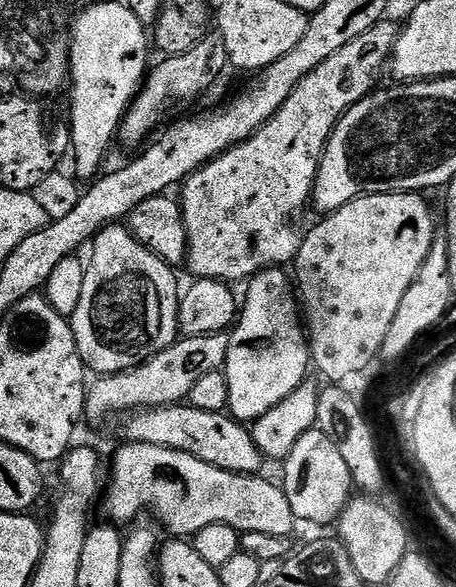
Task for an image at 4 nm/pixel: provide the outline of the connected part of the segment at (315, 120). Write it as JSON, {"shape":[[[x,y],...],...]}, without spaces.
{"shape":[[[387,18],[380,20],[378,24],[374,24],[369,30],[365,30],[365,34],[361,34],[361,38],[353,38],[353,42],[349,42],[349,46],[341,46],[341,50],[337,50],[337,54],[332,54],[331,57],[325,58],[325,62],[321,62],[321,66],[317,66],[317,70],[305,74],[305,78],[301,78],[301,82],[297,82],[293,94],[289,94],[289,98],[285,98],[285,106],[281,106],[281,110],[277,110],[277,114],[273,114],[273,118],[269,122],[265,122],[265,126],[261,126],[261,130],[257,130],[257,134],[253,134],[245,142],[237,145],[237,147],[229,149],[224,156],[218,156],[216,160],[211,160],[204,168],[198,168],[185,181],[181,188],[181,191],[183,191],[181,207],[185,230],[187,231],[186,267],[188,269],[191,268],[192,277],[200,280],[222,280],[224,282],[243,280],[242,282],[247,282],[250,281],[251,277],[259,272],[263,272],[266,268],[287,266],[294,261],[295,255],[299,253],[301,236],[300,233],[297,234],[290,228],[291,219],[306,204],[308,207],[309,201],[312,199],[315,190],[315,179],[319,177],[319,170],[323,163],[323,151],[327,149],[327,143],[337,126],[337,122],[353,105],[361,102],[364,98],[371,95],[372,92],[376,91],[377,85],[380,83],[380,81],[378,82],[379,75],[385,72],[385,69],[388,67],[391,54],[395,51],[395,40],[397,37],[397,28],[394,28],[389,21],[390,19]]]}

